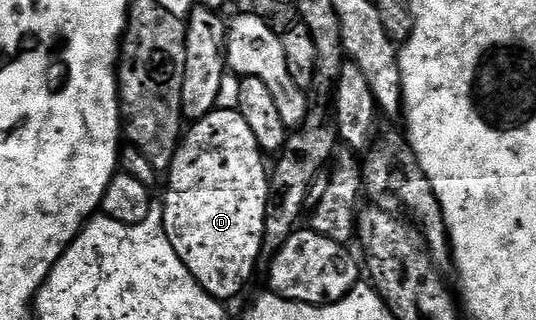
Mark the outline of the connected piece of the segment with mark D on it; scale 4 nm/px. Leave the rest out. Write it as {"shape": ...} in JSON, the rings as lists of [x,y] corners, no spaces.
{"shape":[[[214,109],[182,135],[166,175],[167,195],[161,199],[165,236],[169,236],[173,252],[181,256],[181,264],[189,268],[193,280],[220,300],[235,298],[246,288],[263,254],[265,212],[267,200],[271,197],[269,166],[263,163],[263,158],[265,154],[257,144],[257,136],[253,136],[253,128],[249,128],[238,109]]]}

